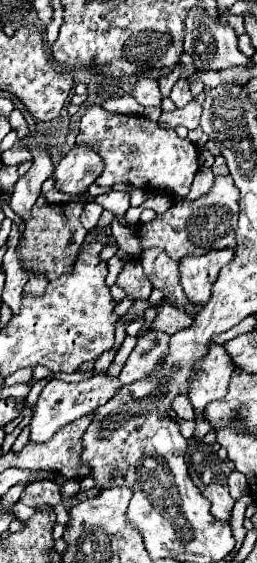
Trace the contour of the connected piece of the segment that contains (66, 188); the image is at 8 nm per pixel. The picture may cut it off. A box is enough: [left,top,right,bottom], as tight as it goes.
[54,146,102,196]

